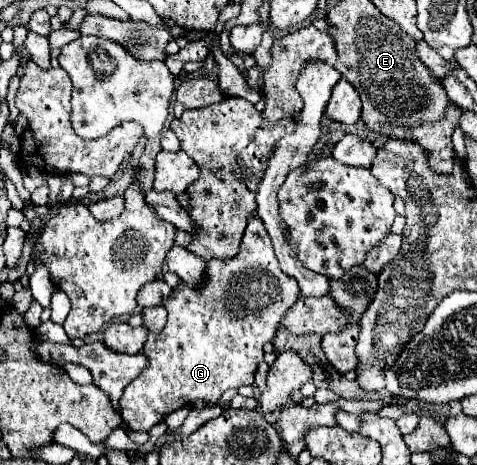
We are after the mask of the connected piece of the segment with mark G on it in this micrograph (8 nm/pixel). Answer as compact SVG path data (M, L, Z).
M256 212L250 214L240 252L232 260L210 260L208 284L204 284L200 292L192 292L192 288L180 282L180 286L168 298L168 304L164 306L168 310L168 322L158 336L152 332L148 334L142 350L148 356L148 366L126 386L120 398L120 414L124 422L136 432L148 432L152 426L162 422L178 408L192 406L192 402L196 400L216 404L226 390L252 384L254 372L264 360L262 346L274 338L276 328L280 326L280 318L284 316L286 308L296 302L298 294L298 282L280 270L278 258L262 220Z

